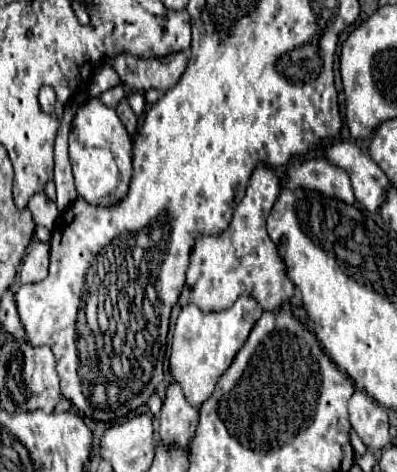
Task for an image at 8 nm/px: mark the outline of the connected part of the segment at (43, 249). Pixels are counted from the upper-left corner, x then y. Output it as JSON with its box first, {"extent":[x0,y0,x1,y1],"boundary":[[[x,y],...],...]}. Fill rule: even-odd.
{"extent":[20,244,50,284],"boundary":[[[34,244],[24,262],[22,262],[22,270],[20,270],[20,282],[22,284],[32,284],[32,282],[40,282],[48,276],[48,252],[50,246],[48,244]]]}

